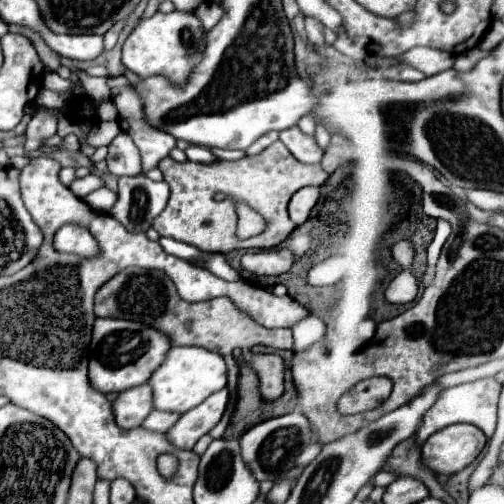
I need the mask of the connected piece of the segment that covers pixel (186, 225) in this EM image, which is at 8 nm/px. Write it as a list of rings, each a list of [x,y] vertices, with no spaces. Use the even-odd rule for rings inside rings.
[[[272,143],[258,155],[246,155],[238,161],[216,161],[212,165],[202,163],[176,163],[166,157],[158,169],[164,173],[164,181],[170,185],[170,199],[166,209],[154,219],[154,229],[162,237],[198,247],[206,253],[228,253],[232,249],[272,249],[278,247],[296,225],[288,217],[290,197],[308,185],[320,187],[326,183],[328,173],[320,165],[306,165],[294,159],[294,155],[282,145]],[[224,193],[226,199],[216,201],[214,195]],[[242,201],[256,209],[266,219],[266,229],[252,239],[238,241],[236,237],[236,203]]]

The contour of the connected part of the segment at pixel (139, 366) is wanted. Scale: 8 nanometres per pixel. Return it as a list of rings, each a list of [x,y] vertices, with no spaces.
[[[96,319],[90,341],[88,377],[90,385],[100,393],[120,393],[124,389],[142,385],[164,361],[170,341],[164,333],[124,319]]]

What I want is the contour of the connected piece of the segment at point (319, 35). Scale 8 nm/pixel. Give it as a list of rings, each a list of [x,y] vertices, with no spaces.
[[[306,17],[306,33],[308,33],[308,41],[316,43],[316,45],[325,45],[324,25],[312,17]]]

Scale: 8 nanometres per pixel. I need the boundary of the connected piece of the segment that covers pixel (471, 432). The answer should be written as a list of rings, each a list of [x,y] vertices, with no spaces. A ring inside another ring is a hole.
[[[456,423],[432,433],[422,445],[422,457],[428,469],[452,475],[472,463],[484,445],[486,435],[478,427]]]

